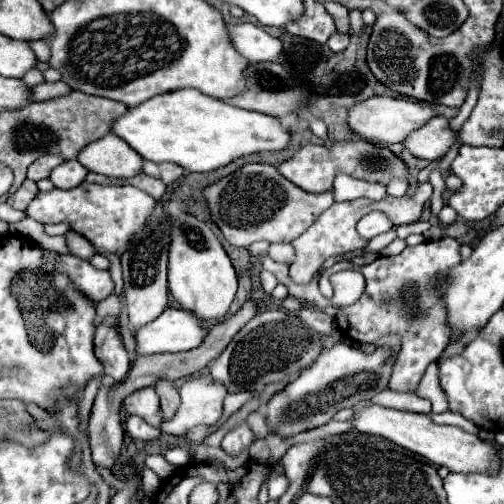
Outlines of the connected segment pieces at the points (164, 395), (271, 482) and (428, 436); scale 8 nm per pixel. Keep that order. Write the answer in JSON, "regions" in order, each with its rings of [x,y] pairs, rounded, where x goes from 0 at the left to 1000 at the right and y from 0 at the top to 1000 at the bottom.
{"regions":[[[[313,754],[306,770],[310,770],[310,782],[313,782],[313,790],[317,790],[317,806],[321,806],[325,829],[345,825],[353,802],[357,802],[349,762],[345,762],[341,754]]],[[[540,933],[540,944],[532,944],[528,956],[532,956],[532,980],[536,980],[540,992],[552,992],[575,964],[571,948],[567,944],[552,944],[544,933]]],[[[730,806],[706,810],[702,817],[702,849],[722,861],[758,865],[821,901],[841,905],[865,925],[885,925],[893,937],[984,937],[992,929],[988,893],[980,881],[952,873],[944,861],[929,861],[905,845],[873,845],[853,833],[845,821],[798,817],[762,806]]]]}

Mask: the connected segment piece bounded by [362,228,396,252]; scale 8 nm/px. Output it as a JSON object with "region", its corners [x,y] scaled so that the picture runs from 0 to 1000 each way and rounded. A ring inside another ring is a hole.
{"region":[[[778,452],[774,460],[758,464],[758,468],[746,468],[738,480],[726,480],[726,488],[718,492],[722,500],[754,500],[762,488],[770,488],[778,476],[786,472],[786,452]]]}

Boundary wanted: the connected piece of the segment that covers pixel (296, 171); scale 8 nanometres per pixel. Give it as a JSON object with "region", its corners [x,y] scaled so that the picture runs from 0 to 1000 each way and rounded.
{"region":[[[714,274],[690,278],[690,282],[663,282],[655,294],[607,286],[603,294],[591,298],[587,310],[560,321],[552,329],[552,337],[560,341],[560,349],[567,349],[575,361],[583,361],[587,369],[595,369],[599,377],[607,377],[615,385],[639,385],[639,381],[659,377],[663,353],[675,341],[690,345],[698,353],[714,353],[726,361],[750,361],[762,369],[770,369],[770,361],[778,353],[810,357],[810,329],[778,298],[770,298],[766,290],[754,290],[754,286],[714,278]]]}

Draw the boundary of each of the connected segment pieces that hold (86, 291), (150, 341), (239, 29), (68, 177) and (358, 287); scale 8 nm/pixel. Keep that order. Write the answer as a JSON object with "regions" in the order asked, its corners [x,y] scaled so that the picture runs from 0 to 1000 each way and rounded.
{"regions":[[[[91,500],[87,512],[107,528],[111,540],[135,548],[147,571],[187,603],[202,599],[222,583],[222,552],[214,536],[194,536],[179,520],[143,504]]],[[[329,611],[302,643],[270,663],[270,694],[278,702],[365,698],[397,687],[413,655],[397,631],[365,611]]],[[[472,48],[464,52],[460,87],[472,95],[472,103],[496,119],[496,123],[544,123],[560,107],[560,83],[532,63],[524,63],[516,52],[504,48]]],[[[135,317],[103,337],[99,357],[111,373],[139,377],[139,373],[151,373],[159,361],[167,361],[171,345],[175,345],[175,337],[155,317]]],[[[671,540],[663,544],[663,587],[694,587],[710,591],[718,587],[726,571],[726,556],[714,540]]]]}

